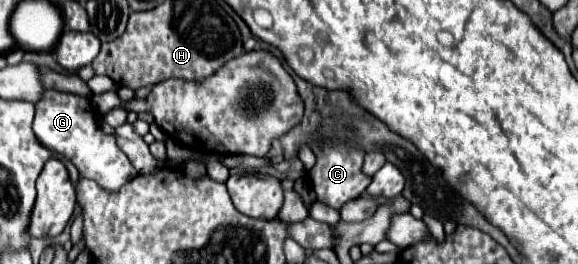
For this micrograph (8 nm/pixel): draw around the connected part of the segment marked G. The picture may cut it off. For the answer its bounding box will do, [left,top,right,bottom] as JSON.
[33,89,137,191]

